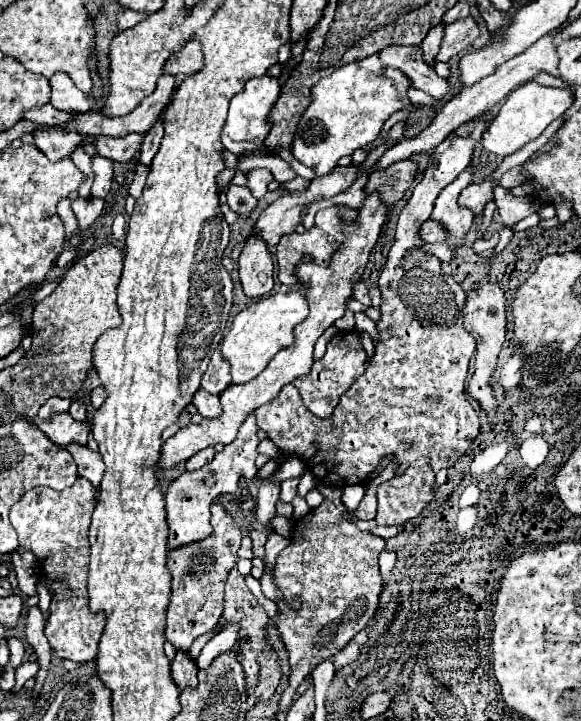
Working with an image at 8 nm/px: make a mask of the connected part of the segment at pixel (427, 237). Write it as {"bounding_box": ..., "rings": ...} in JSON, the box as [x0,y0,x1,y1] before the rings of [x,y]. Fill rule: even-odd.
{"bounding_box":[420,221,446,243],"rings":[[[426,221],[426,223],[420,227],[420,239],[422,239],[424,243],[438,243],[438,241],[444,241],[446,235],[444,235],[444,231],[440,229],[438,223]]]}

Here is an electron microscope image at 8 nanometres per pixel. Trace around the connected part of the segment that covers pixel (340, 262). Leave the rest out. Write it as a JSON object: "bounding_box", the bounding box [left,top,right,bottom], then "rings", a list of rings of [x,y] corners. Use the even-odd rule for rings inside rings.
{"bounding_box":[158,191,388,469],"rings":[[[372,191],[372,195],[364,195],[364,201],[362,205],[358,207],[358,215],[352,223],[346,223],[340,215],[338,215],[338,209],[342,205],[332,205],[332,207],[326,207],[326,209],[320,209],[316,213],[316,227],[322,229],[326,235],[328,235],[328,241],[334,241],[338,243],[338,249],[332,253],[330,257],[330,263],[328,267],[320,267],[314,263],[314,259],[310,257],[304,257],[298,265],[296,265],[296,279],[302,287],[302,293],[306,295],[306,301],[310,305],[310,313],[308,317],[296,325],[296,331],[294,331],[294,343],[292,347],[284,347],[284,351],[276,353],[266,369],[256,375],[250,383],[244,383],[244,385],[236,385],[236,387],[228,387],[222,395],[220,395],[220,407],[222,407],[222,413],[216,417],[216,419],[202,419],[202,423],[194,425],[194,423],[188,423],[186,427],[178,429],[176,435],[172,435],[164,445],[162,445],[162,451],[160,451],[160,459],[158,459],[158,467],[160,469],[170,469],[182,461],[186,461],[188,457],[192,457],[194,453],[198,453],[200,449],[206,449],[208,445],[214,445],[214,443],[230,443],[238,429],[240,429],[240,423],[244,423],[244,419],[254,411],[258,409],[260,405],[266,405],[270,403],[284,385],[292,383],[294,379],[298,377],[304,377],[308,375],[308,371],[312,369],[312,363],[314,363],[314,343],[316,339],[330,327],[334,325],[336,319],[340,319],[346,311],[346,301],[352,297],[352,283],[354,281],[360,281],[364,269],[366,269],[366,263],[368,263],[368,253],[370,249],[374,247],[378,235],[380,235],[380,229],[384,225],[384,221],[388,219],[388,207],[384,207],[384,203],[380,203],[380,195],[376,195],[376,191]]]}

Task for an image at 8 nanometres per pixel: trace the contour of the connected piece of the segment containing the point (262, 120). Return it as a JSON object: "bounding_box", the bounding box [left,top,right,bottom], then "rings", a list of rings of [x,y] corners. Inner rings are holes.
{"bounding_box":[222,75,316,181],"rings":[[[262,75],[262,77],[252,77],[248,79],[246,87],[236,93],[230,101],[230,109],[228,109],[228,119],[222,127],[222,145],[224,149],[232,151],[234,155],[253,154],[256,156],[276,156],[285,160],[296,172],[297,175],[306,178],[309,181],[315,179],[316,175],[312,169],[306,167],[300,163],[293,156],[292,152],[288,149],[282,149],[278,147],[276,151],[270,152],[266,149],[264,143],[264,137],[268,135],[268,129],[270,129],[270,123],[268,123],[268,113],[274,105],[274,101],[278,99],[278,93],[280,93],[280,85],[274,77],[268,77],[268,75]]]}

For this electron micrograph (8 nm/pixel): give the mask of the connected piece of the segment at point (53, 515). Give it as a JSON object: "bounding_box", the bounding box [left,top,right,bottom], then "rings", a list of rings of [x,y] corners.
{"bounding_box":[10,487,106,663],"rings":[[[34,487],[28,491],[12,509],[10,509],[10,523],[18,533],[20,547],[26,547],[34,553],[36,561],[44,569],[40,573],[38,585],[46,587],[50,591],[50,609],[48,609],[48,621],[46,621],[46,637],[52,647],[52,651],[60,659],[72,659],[76,663],[92,661],[98,653],[98,639],[104,631],[106,617],[102,611],[92,613],[88,607],[88,593],[86,593],[86,579],[88,579],[88,527],[90,527],[90,513],[94,507],[84,507],[82,501],[78,501],[78,493],[70,493],[70,487],[64,491],[54,491],[50,487]]]}

